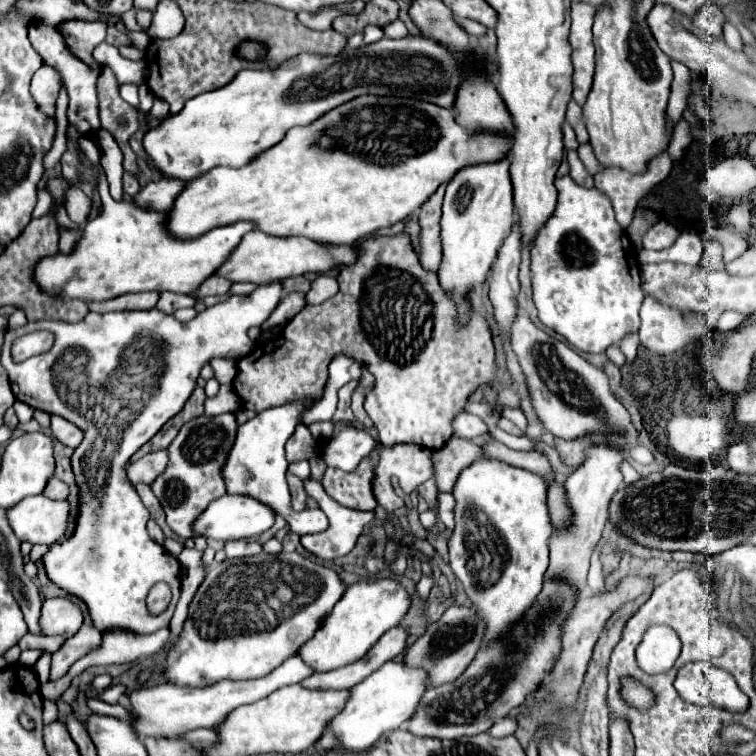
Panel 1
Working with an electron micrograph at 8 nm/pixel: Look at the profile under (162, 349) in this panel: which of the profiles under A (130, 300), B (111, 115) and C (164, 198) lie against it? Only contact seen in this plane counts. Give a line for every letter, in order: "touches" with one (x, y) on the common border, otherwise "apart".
A: touches (123, 310)
B: apart
C: apart

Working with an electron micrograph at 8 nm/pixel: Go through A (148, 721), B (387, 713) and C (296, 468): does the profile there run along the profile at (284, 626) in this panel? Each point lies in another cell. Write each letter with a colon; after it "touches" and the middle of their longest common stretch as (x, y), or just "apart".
A: touches (232, 679)
B: apart
C: apart

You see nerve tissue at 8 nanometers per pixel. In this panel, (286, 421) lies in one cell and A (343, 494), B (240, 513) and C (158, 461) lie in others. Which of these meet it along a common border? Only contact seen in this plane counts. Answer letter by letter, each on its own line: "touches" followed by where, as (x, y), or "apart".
A: apart
B: touches (255, 498)
C: apart

